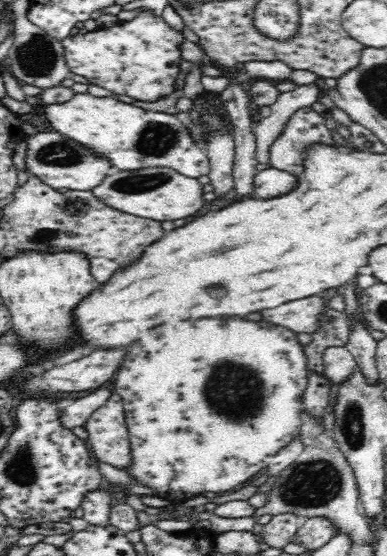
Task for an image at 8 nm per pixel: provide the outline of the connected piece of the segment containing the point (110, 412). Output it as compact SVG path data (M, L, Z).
M112 394L108 401L92 413L85 425L88 431L87 445L91 453L98 457L98 461L112 465L116 469L128 470L132 465L133 457L129 438L129 429L125 418L125 407L118 394Z

